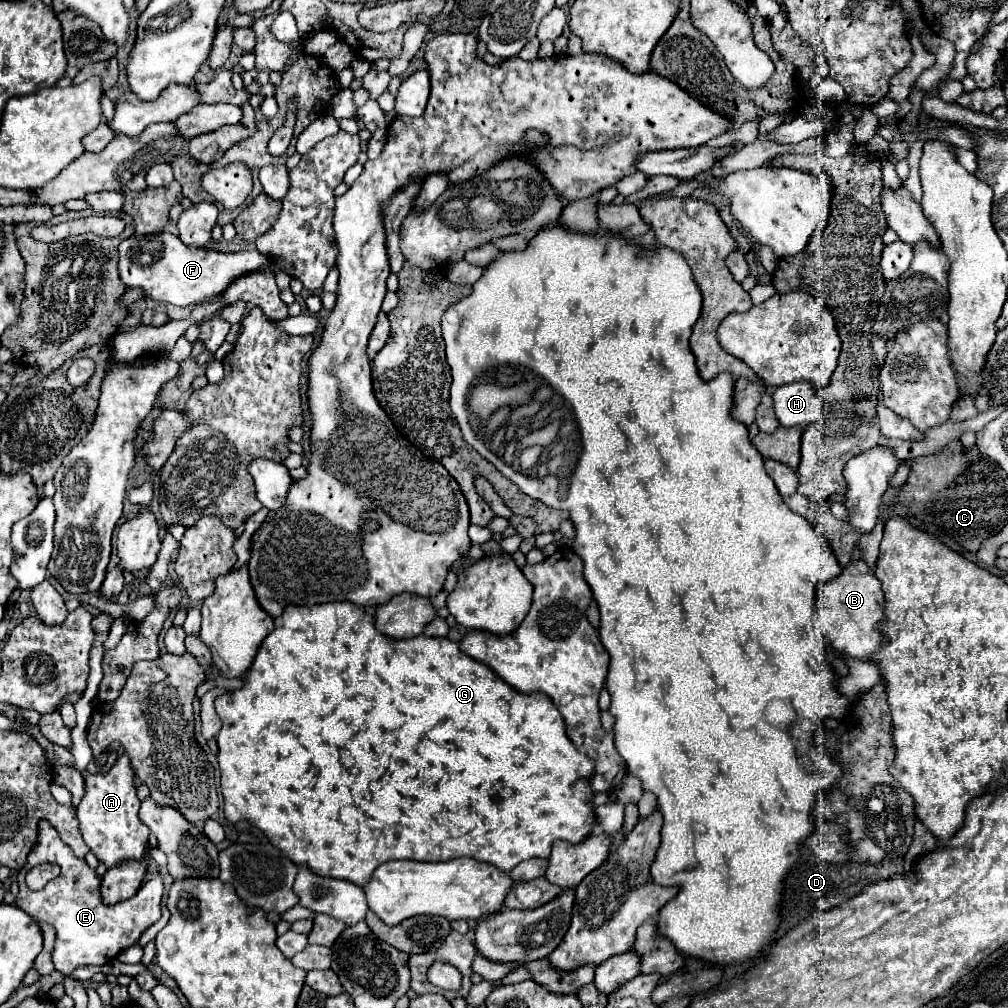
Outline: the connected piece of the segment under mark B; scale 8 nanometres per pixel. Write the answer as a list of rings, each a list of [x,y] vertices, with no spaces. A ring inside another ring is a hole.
[[[852,560],[840,576],[820,582],[818,586],[818,602],[814,610],[814,626],[816,632],[822,634],[830,646],[838,652],[844,652],[858,660],[868,660],[872,650],[878,650],[882,642],[882,634],[876,624],[882,620],[884,610],[884,594],[880,582],[874,578],[864,560]]]

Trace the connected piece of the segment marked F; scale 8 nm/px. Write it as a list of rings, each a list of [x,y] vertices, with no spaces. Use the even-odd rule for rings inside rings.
[[[170,232],[132,236],[120,244],[120,278],[128,288],[142,288],[146,296],[158,302],[172,302],[176,306],[190,306],[212,296],[220,296],[236,278],[268,270],[274,274],[276,284],[284,290],[290,284],[288,274],[274,262],[272,256],[260,254],[258,250],[244,250],[234,254],[216,252],[210,248],[186,246],[178,236]]]

